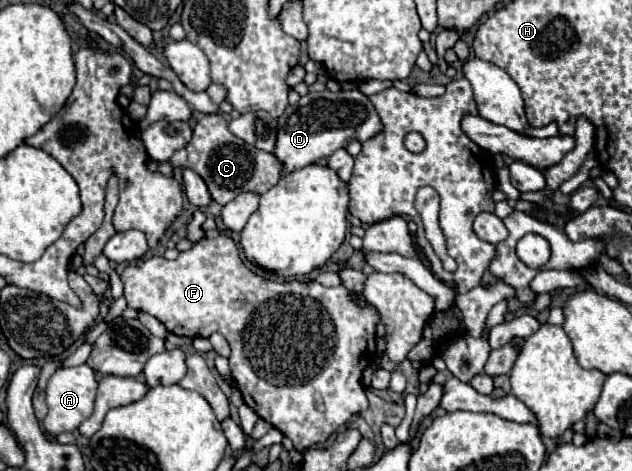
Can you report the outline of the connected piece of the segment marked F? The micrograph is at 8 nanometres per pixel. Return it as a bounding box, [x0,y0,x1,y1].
[121,234,381,452]

